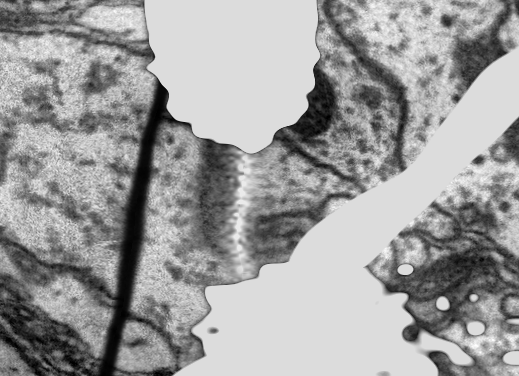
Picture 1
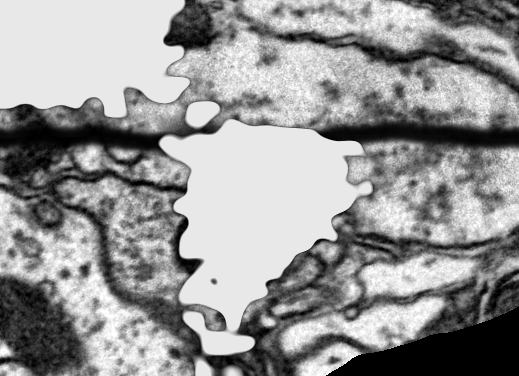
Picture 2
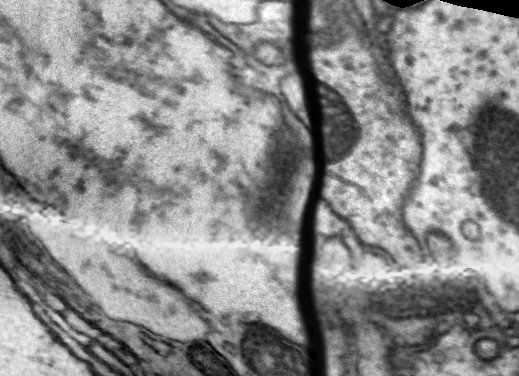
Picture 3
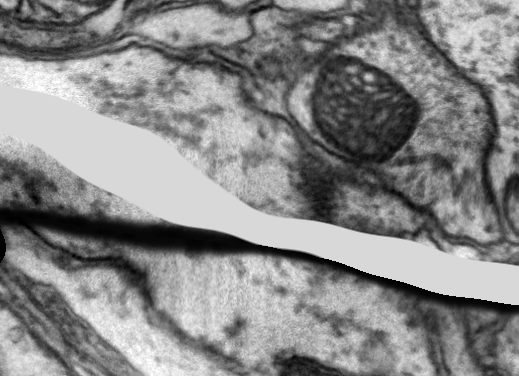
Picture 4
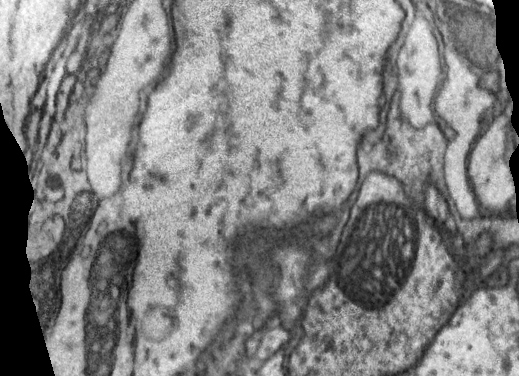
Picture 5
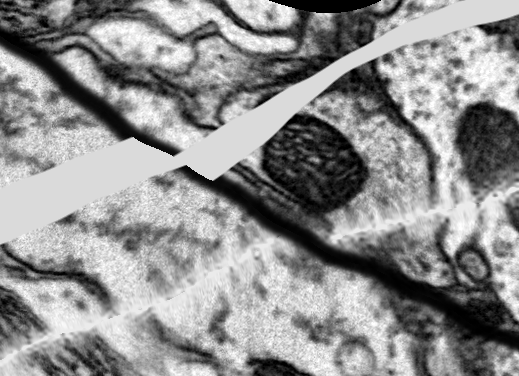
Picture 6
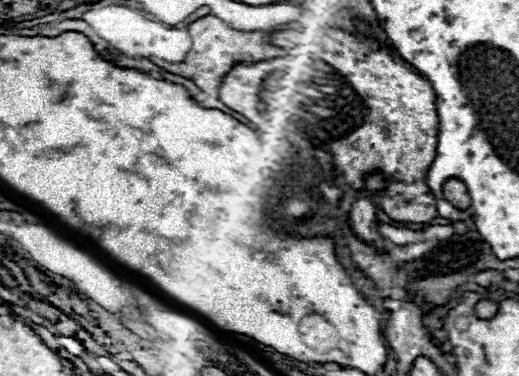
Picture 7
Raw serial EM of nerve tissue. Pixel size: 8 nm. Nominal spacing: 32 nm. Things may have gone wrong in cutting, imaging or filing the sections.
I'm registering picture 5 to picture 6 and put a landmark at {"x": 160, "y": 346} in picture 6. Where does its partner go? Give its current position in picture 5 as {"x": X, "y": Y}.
{"x": 122, "y": 129}

